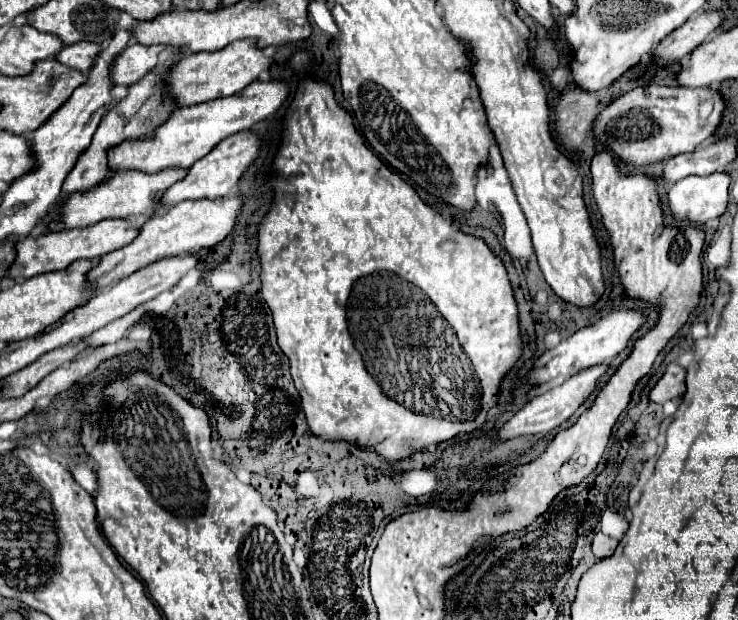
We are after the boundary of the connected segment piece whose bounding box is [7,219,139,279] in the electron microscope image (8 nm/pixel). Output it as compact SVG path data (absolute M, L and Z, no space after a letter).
M107 219L89 227L69 229L69 231L55 231L55 233L41 233L37 237L27 235L15 243L15 261L7 267L9 279L29 279L33 275L49 273L65 269L69 263L77 259L99 259L119 247L125 247L137 237L137 227L125 219Z

